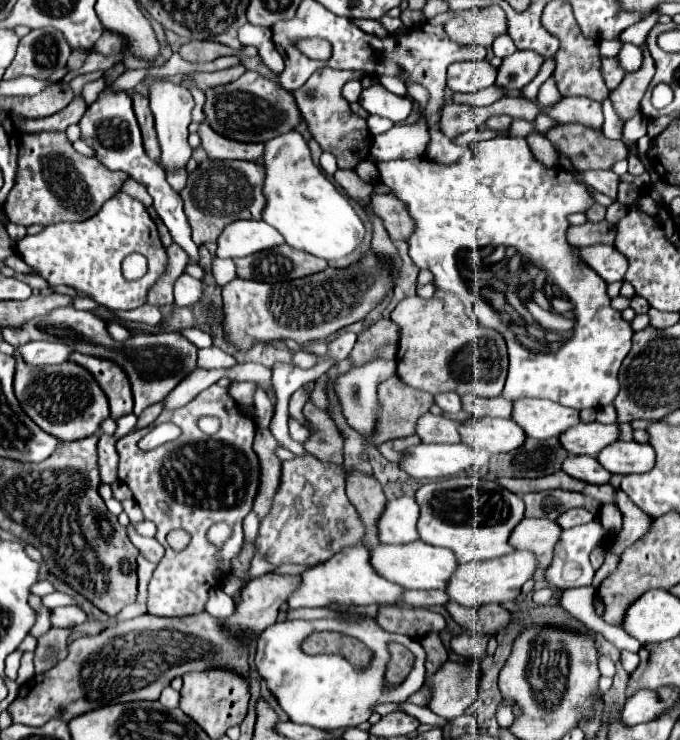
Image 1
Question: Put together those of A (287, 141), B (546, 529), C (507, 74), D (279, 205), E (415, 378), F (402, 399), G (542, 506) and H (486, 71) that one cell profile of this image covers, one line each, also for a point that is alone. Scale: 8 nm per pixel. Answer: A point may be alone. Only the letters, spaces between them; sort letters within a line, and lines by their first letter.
A D
B
C
E
F
G
H

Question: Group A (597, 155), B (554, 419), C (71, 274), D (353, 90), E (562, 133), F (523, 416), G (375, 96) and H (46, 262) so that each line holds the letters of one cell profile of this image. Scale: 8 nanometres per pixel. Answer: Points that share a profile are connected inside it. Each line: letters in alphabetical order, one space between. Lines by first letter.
A E
B F
C H
D
G

